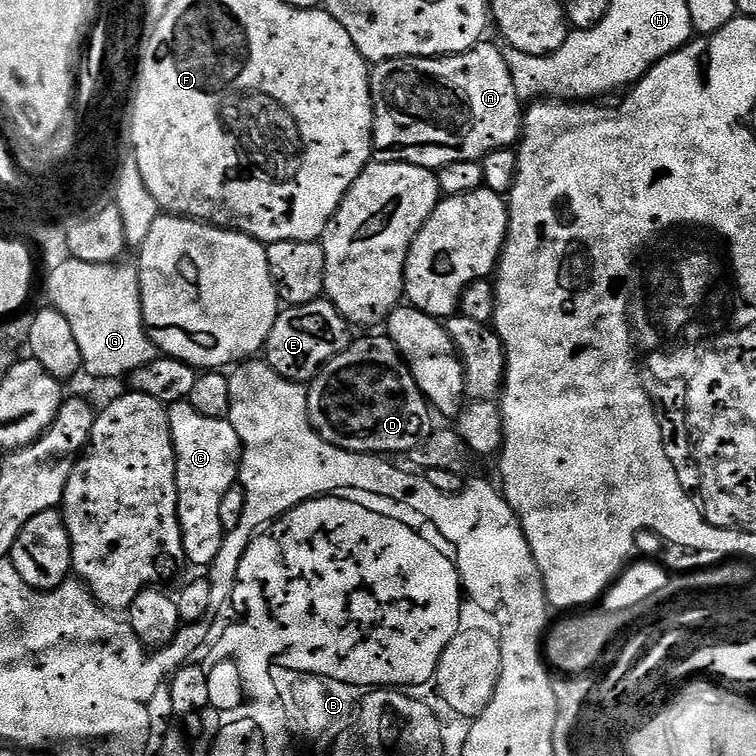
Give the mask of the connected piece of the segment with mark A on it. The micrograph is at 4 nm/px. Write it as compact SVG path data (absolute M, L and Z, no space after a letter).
M481 43L469 52L460 53L459 56L403 56L397 60L379 61L371 69L372 108L376 111L376 117L372 123L372 146L375 159L379 163L413 164L414 166L439 170L450 166L454 162L483 161L484 157L489 156L491 152L497 152L503 148L512 148L521 139L525 114L525 109L520 108L522 98L514 86L514 78L510 74L508 63L504 61L503 51L499 47L496 49L494 45L488 43Z

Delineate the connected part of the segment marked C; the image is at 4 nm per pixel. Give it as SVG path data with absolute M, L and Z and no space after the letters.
M187 402L168 408L170 434L176 451L176 493L178 518L184 535L184 558L189 565L208 570L218 550L222 549L225 531L221 523L221 503L230 487L240 479L240 439L227 418L206 418Z

